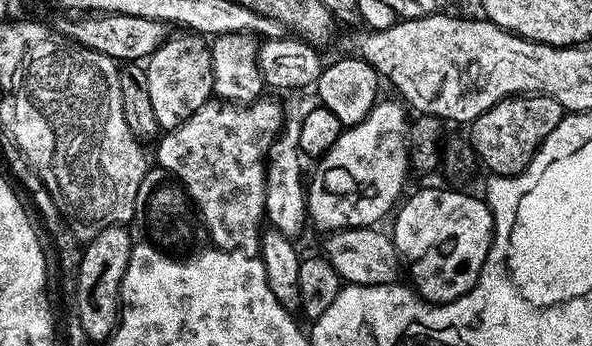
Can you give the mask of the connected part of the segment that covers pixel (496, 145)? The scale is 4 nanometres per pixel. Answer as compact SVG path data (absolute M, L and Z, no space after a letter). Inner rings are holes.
M532 93L514 95L480 115L468 128L467 139L479 163L493 171L489 173L497 177L518 175L533 160L551 129L555 129L562 118L563 109L559 101L551 97Z

